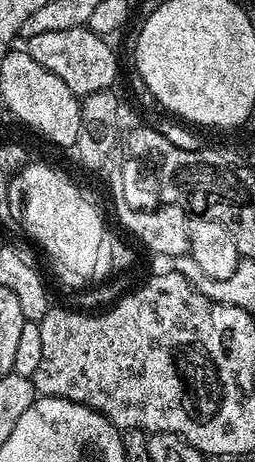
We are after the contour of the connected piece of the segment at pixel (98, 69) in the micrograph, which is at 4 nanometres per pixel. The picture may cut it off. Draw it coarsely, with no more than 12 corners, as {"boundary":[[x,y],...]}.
{"boundary":[[41,32],[25,49],[82,96],[114,87],[119,62],[104,35]]}

